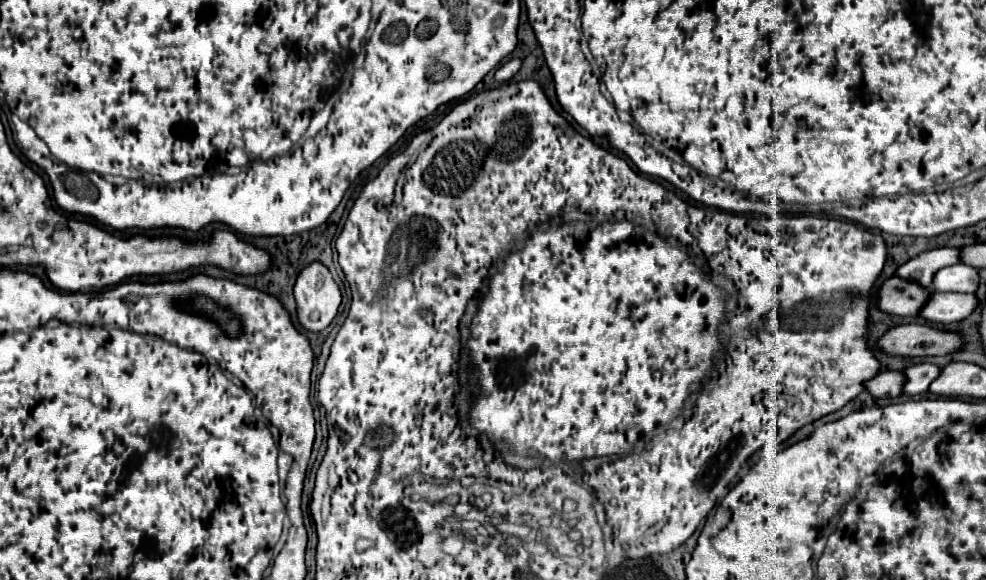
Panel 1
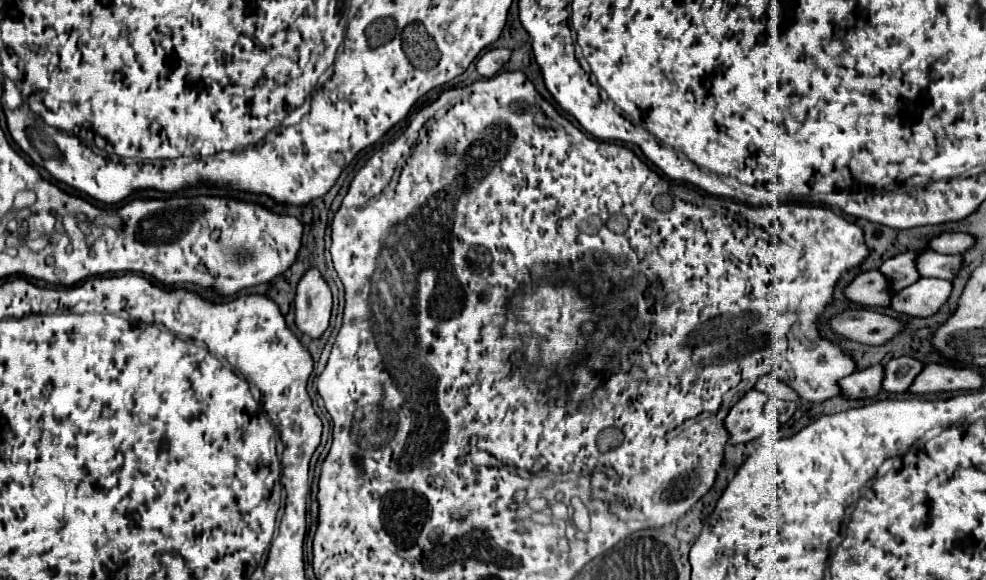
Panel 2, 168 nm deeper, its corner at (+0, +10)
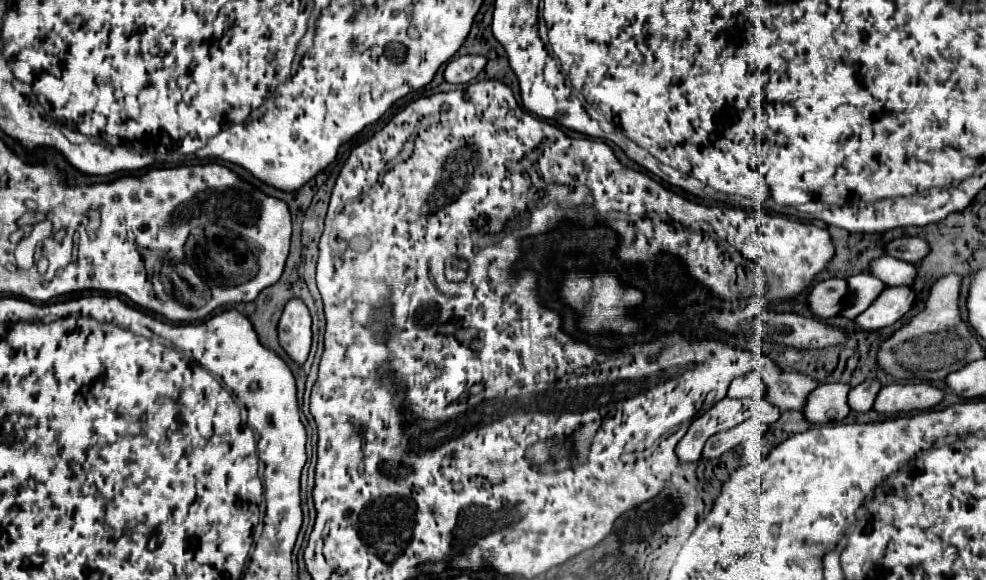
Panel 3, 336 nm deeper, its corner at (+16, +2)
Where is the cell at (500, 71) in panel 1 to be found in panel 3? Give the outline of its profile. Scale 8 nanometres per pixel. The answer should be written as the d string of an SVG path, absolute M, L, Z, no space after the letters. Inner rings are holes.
M460 56L452 60L444 70L444 80L450 84L466 84L474 80L486 66L484 56Z

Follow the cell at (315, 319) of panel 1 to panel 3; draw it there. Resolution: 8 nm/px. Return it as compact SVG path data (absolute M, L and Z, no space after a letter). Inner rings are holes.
M290 300L280 318L278 334L280 334L280 346L286 350L290 360L298 366L306 362L310 352L310 342L312 342L310 324L312 324L312 318L304 302Z

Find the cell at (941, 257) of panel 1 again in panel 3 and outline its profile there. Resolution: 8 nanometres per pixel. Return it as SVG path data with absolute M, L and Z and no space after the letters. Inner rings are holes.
M868 272L850 276L846 280L846 284L848 284L848 292L852 296L852 304L846 304L842 308L840 316L844 316L844 318L856 318L856 314L864 312L876 298L876 294L880 294L880 290L886 288L878 278L872 278L872 274L868 274Z

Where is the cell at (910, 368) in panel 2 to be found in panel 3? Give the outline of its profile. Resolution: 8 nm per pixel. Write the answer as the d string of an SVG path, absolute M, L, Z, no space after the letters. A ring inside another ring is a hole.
M866 380L860 386L852 388L848 394L848 406L852 412L868 412L872 410L872 404L876 400L876 394L880 392L882 384L878 380Z

